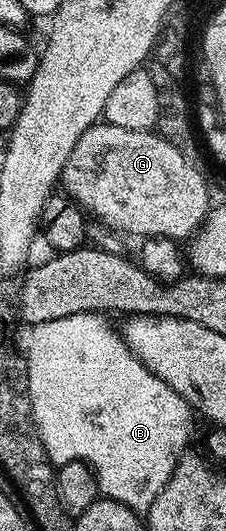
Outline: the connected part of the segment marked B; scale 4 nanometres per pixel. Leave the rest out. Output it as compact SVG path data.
M82 312L76 313L74 316L60 317L59 320L44 321L42 324L32 327L30 344L24 348L24 354L28 369L28 393L34 414L34 424L38 427L38 436L42 439L46 456L55 468L62 467L65 463L84 463L93 471L98 482L98 490L105 498L120 502L134 512L146 513L149 512L152 503L156 501L158 494L168 485L178 463L187 454L186 442L190 439L192 408L185 399L181 399L167 383L160 381L160 377L156 377L138 360L129 344L126 343L123 332L119 328L117 331L106 319L109 318L102 313Z

